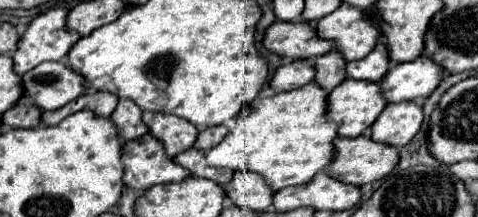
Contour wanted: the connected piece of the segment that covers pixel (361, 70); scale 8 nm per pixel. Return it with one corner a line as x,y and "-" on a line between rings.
379,42
369,56
347,62
347,78
379,82
389,72
389,68
391,68
391,58
389,58
387,46

